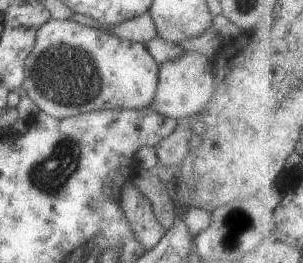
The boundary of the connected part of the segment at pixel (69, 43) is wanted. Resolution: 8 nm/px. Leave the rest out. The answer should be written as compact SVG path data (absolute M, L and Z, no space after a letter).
M49 19L45 24L39 27L39 30L35 33L35 46L31 49L31 52L27 55L23 63L24 76L23 84L21 88L25 90L25 94L31 99L31 102L37 106L38 110L48 114L50 117L56 119L67 118L70 116L77 116L78 114L88 113L98 110L117 110L117 109L135 109L147 108L153 102L153 96L155 96L155 89L157 88L158 79L158 64L156 60L149 54L149 51L140 42L131 42L128 40L121 40L118 36L113 36L109 32L103 32L98 28L85 26L75 22L73 20L59 20Z

